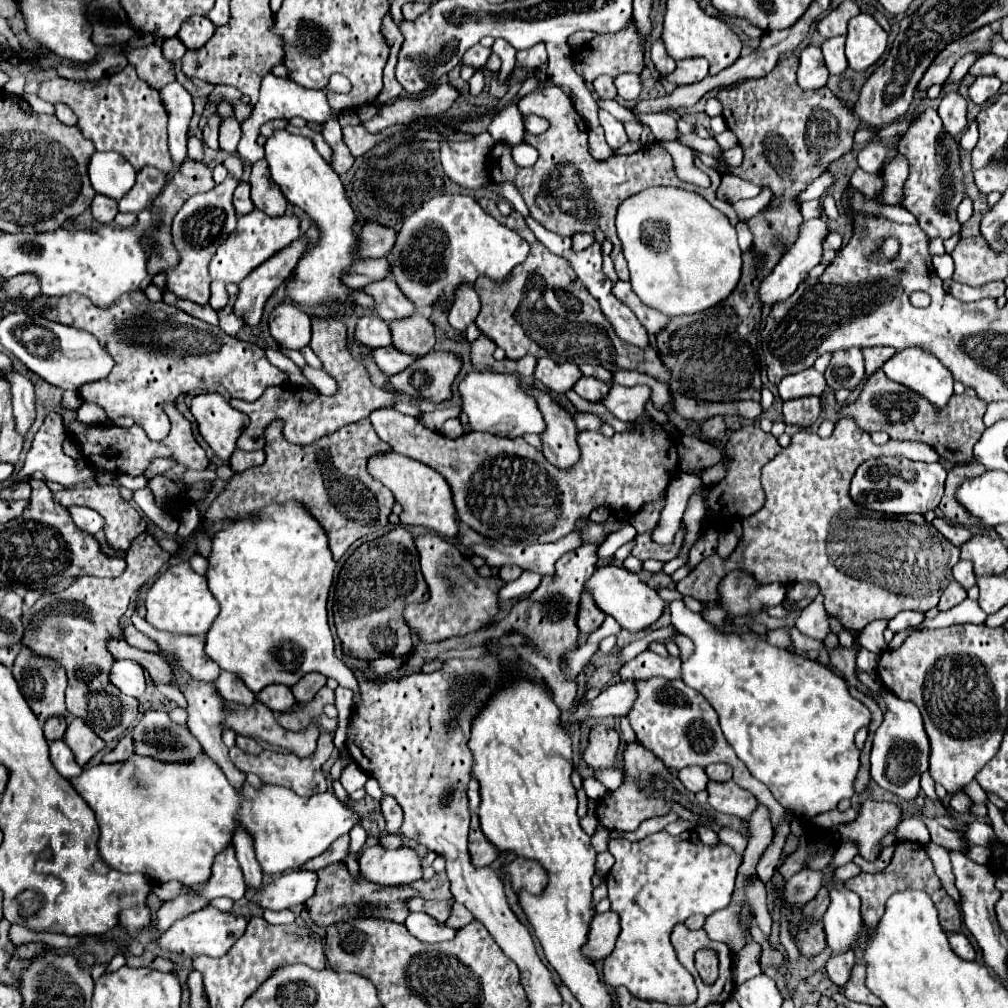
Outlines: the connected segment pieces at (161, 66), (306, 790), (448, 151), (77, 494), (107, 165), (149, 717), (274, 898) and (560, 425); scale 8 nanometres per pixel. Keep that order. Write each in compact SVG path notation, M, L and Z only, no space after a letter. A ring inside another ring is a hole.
M158 43L148 47L136 47L130 51L130 55L126 53L126 59L136 69L138 77L144 79L154 89L162 89L164 85L176 79L172 63L162 59Z
M322 733L318 737L316 753L312 757L308 757L308 759L298 759L292 753L274 753L274 751L262 751L260 755L250 755L250 753L240 751L238 747L230 749L230 759L232 759L236 769L240 769L242 773L256 773L262 779L262 783L282 785L282 787L292 789L300 797L312 797L316 793L324 793L328 789L326 779L322 775L322 763L332 755L332 751L334 751L332 737L328 733Z
M480 133L470 141L440 139L440 157L446 175L464 189L482 189L488 181L486 155L496 141L490 133Z
M90 483L86 487L68 487L68 489L62 489L62 491L54 491L52 493L54 501L68 507L68 505L84 505L84 507L90 507L94 509L96 513L100 513L104 517L104 535L106 535L106 541L110 547L114 549L122 549L126 551L130 547L130 543L140 535L144 533L144 529L148 527L146 519L142 517L140 511L134 511L130 507L128 501L124 501L120 497L120 491L116 487L110 487L110 485L96 485L96 483Z
M96 151L88 163L88 177L96 193L120 199L124 193L128 193L128 189L132 189L136 169L114 151Z
M146 711L132 727L130 735L134 739L136 755L160 759L164 763L186 763L204 753L188 727L172 723L166 711Z
M298 869L282 873L266 887L264 885L260 889L248 887L246 899L248 903L258 905L260 909L280 911L304 903L308 897L312 897L314 887L316 887L316 873Z
M524 383L524 387L536 397L546 421L546 431L542 437L546 461L558 469L574 467L576 461L580 461L580 447L576 443L578 427L574 419L558 403L554 403L548 393L538 391L532 383Z

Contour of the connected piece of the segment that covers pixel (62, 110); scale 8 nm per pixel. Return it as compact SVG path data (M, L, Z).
M56 105L56 117L64 125L76 125L76 121L78 121L78 117L68 109L68 105Z

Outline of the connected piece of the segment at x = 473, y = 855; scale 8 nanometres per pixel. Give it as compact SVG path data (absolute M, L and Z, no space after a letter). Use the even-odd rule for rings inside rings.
M472 813L472 821L470 821L468 851L470 851L470 861L472 861L474 867L486 867L486 865L490 865L498 857L496 851L492 849L492 845L488 845L486 837L482 835L476 813Z

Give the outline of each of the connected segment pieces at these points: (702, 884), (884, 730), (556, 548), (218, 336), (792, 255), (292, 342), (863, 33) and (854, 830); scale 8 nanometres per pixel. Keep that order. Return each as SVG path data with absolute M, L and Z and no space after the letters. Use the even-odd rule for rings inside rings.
M666 831L648 835L642 841L630 843L626 839L612 839L608 843L608 851L616 859L612 871L606 875L608 883L608 897L612 901L612 911L620 915L620 935L614 947L614 953L606 957L603 969L603 981L606 985L616 988L618 985L628 987L628 991L640 999L662 999L668 1005L688 1005L696 1001L696 985L692 975L680 965L672 943L670 933L674 925L684 923L690 915L702 913L704 917L712 915L718 909L724 909L730 903L734 891L734 879L742 857L724 843L718 845L704 845L696 833L684 831L678 837L672 837Z
M880 691L886 703L886 715L882 725L874 735L874 745L870 753L870 775L876 785L898 795L900 799L916 799L920 791L920 775L928 769L928 735L924 733L924 723L916 705L900 701L892 693Z
M460 523L460 535L458 535L458 541L464 545L464 547L470 547L470 551L474 555L480 555L486 559L486 563L490 567L504 567L504 565L518 565L520 569L524 571L534 571L538 575L554 575L554 563L558 561L558 557L562 557L566 551L572 551L576 547L580 547L580 531L572 531L568 533L568 537L560 539L560 541L554 541L554 543L546 543L546 545L540 545L540 543L534 543L534 545L524 545L524 543L514 543L514 545L504 545L500 541L494 541L494 539L488 539L480 533L476 533L474 529L470 529L468 525Z
M142 291L126 293L108 311L96 309L96 305L92 305L88 301L88 297L80 297L76 293L64 295L64 297L58 297L58 299L56 297L54 299L52 297L36 297L30 303L22 303L22 307L30 307L30 305L36 307L36 309L40 309L42 305L48 305L50 309L46 311L46 317L50 321L84 329L100 341L100 345L116 361L114 371L106 379L94 381L90 385L82 385L80 395L84 397L84 401L100 405L112 421L122 417L122 415L130 415L136 421L136 425L140 425L146 431L148 439L152 439L152 441L160 441L170 433L170 421L168 421L166 413L162 411L164 401L176 401L184 393L214 391L216 385L222 385L236 399L256 401L268 387L282 385L288 379L288 375L284 371L280 371L278 367L272 367L272 363L264 357L262 347L240 341L240 339L230 337L230 335L224 335L224 333L220 333L218 327L208 325L204 321L196 321L188 313L184 313L184 311L172 307L172 305L166 305L162 301L152 303L152 301L146 299L146 295Z
M820 217L802 221L798 239L794 241L792 247L788 247L784 251L780 263L772 269L772 273L760 285L760 299L762 299L764 305L774 305L778 301L784 301L784 299L788 299L796 291L796 287L800 285L800 281L804 281L808 277L808 271L820 263L820 259L822 259L822 245L824 245L824 239L828 237L828 233L830 233L830 227Z
M280 303L270 313L270 333L278 345L300 351L310 343L310 315L292 303Z
M860 13L848 23L846 57L854 71L864 71L874 65L886 51L888 33L874 21L872 15Z
M866 799L860 807L860 815L852 823L838 825L834 831L840 839L854 839L860 847L860 857L874 861L880 853L880 839L896 831L896 825L902 817L902 811L894 803L870 801Z

